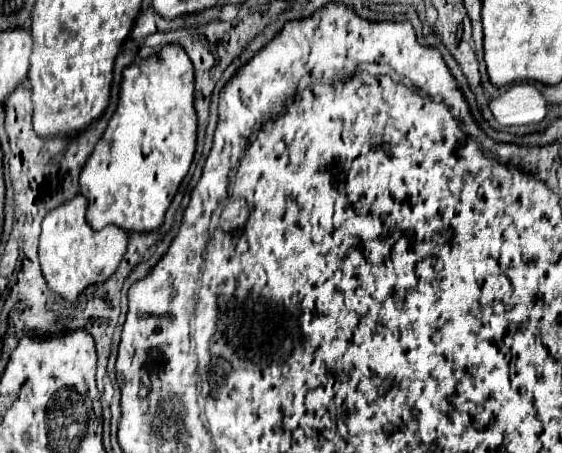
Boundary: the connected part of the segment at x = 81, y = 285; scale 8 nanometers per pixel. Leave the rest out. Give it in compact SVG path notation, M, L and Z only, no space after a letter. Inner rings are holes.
M77 194L73 200L51 210L41 222L39 264L43 278L55 294L69 302L73 302L89 284L105 282L117 270L127 248L127 232L123 228L111 224L103 230L93 230L85 220L85 212L87 200Z

